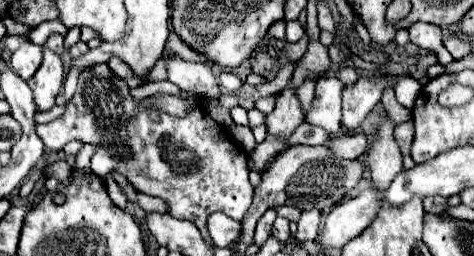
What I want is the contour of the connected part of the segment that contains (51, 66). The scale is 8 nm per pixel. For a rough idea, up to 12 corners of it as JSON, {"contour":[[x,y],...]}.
{"contour":[[45,50],[31,80],[33,102],[45,112],[55,106],[63,86],[63,64]]}

